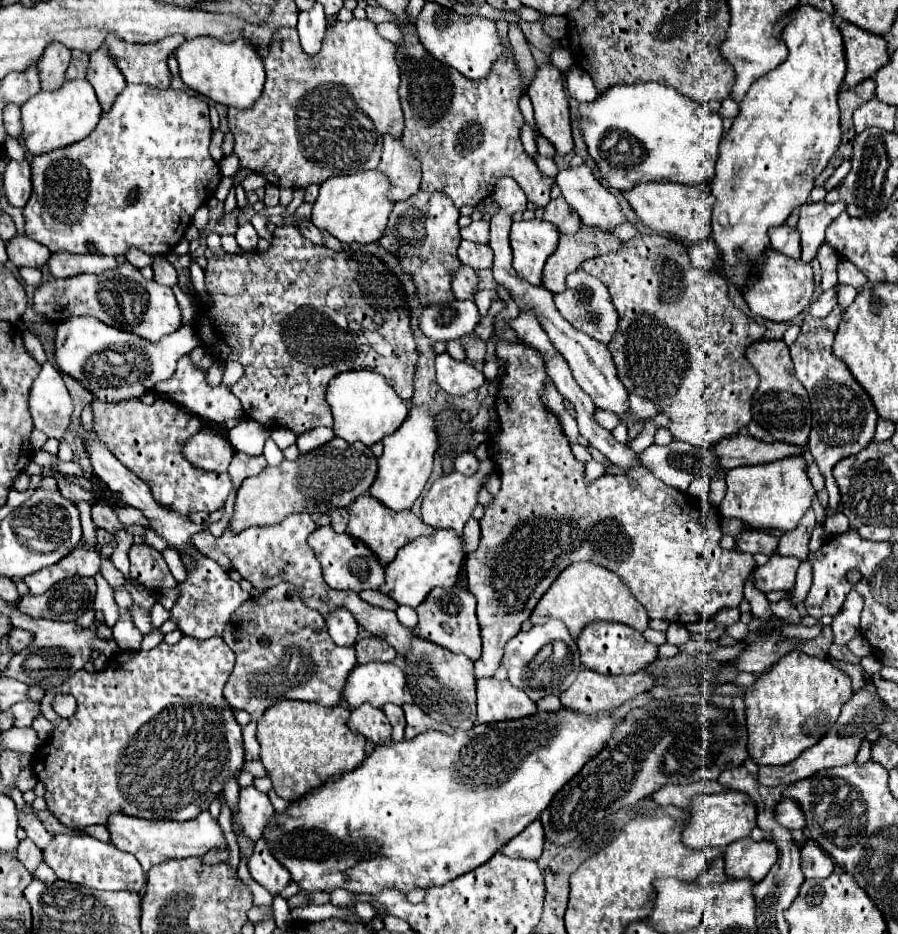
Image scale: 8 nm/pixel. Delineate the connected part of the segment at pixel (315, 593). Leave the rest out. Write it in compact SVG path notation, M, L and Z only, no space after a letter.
M303 512L303 514L289 516L289 518L281 520L279 524L245 528L239 534L225 530L223 536L215 538L213 534L203 532L201 542L199 542L199 534L193 536L189 542L195 550L201 548L201 554L207 558L213 558L221 568L237 570L245 580L249 580L253 584L253 588L267 590L271 586L277 586L279 582L291 582L297 588L299 598L305 602L305 606L319 612L323 618L327 618L335 608L349 610L365 630L383 638L389 646L393 646L397 650L399 656L405 656L409 652L411 630L399 624L397 614L393 610L371 606L371 604L363 602L357 592L341 592L341 590L333 590L325 584L323 574L321 574L321 566L319 566L317 558L313 556L313 552L309 550L309 544L307 544L307 536L315 528L317 526L315 526L313 518L307 512Z

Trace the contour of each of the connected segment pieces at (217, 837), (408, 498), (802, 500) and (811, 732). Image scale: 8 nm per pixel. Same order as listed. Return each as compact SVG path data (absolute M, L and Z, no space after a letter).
M115 812L109 816L107 830L109 830L109 842L115 848L133 854L139 860L142 869L145 870L145 875L147 875L147 870L155 864L161 864L161 862L167 862L173 858L203 856L211 848L225 848L227 846L221 826L217 824L217 820L209 812L201 812L197 818L187 820L187 822L145 820L145 818L135 818L135 816Z
M413 408L409 418L401 424L399 430L395 430L391 436L385 436L383 442L383 454L379 458L379 468L375 482L369 488L369 494L377 498L387 508L401 512L409 510L413 502L421 496L433 466L433 454L437 450L437 434L435 434L435 416L431 416L427 410Z
M793 456L789 462L733 468L727 472L725 480L727 494L719 512L727 518L739 518L751 528L777 528L783 532L793 530L811 506L811 498L815 494L811 480L805 474L803 456Z
M791 652L781 658L781 662L773 664L751 686L747 686L743 694L751 760L759 766L783 766L793 762L803 750L815 746L833 728L833 722L839 718L839 710L849 700L849 694L853 694L851 678L829 660L819 660L803 652Z

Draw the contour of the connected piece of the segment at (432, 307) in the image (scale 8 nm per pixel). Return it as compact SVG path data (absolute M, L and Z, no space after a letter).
M451 300L445 304L429 304L423 308L419 328L429 340L455 340L469 334L477 322L479 312L475 302Z

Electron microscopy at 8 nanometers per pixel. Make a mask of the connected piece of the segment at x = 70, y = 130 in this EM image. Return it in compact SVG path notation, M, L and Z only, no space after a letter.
M67 80L61 90L39 92L29 102L21 106L21 124L23 124L23 142L33 156L47 154L57 148L71 146L87 138L101 118L101 106L95 98L95 90L87 80Z

